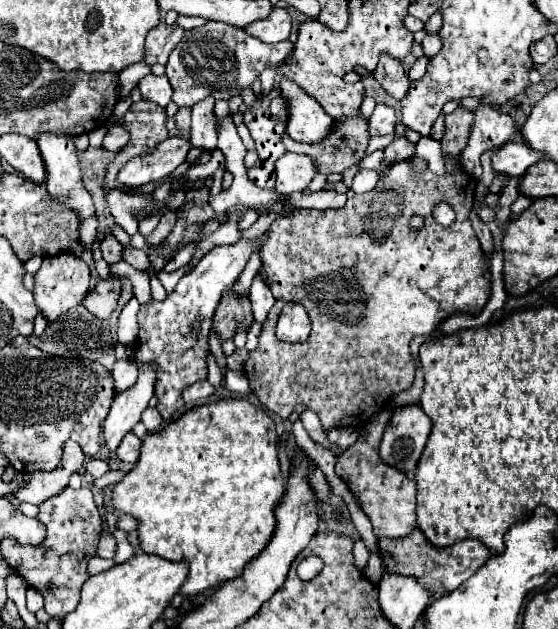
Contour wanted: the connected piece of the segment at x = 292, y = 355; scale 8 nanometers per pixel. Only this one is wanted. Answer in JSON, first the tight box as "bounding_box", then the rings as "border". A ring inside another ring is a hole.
{"bounding_box":[244,161,490,431],"border":[[[400,161],[400,163],[394,163],[388,177],[380,179],[378,185],[370,191],[370,193],[364,193],[364,195],[354,195],[352,199],[348,199],[348,203],[342,207],[342,209],[328,209],[328,211],[318,211],[318,209],[298,209],[294,211],[292,215],[284,217],[284,219],[276,219],[272,223],[272,227],[269,228],[268,239],[264,242],[262,247],[262,253],[260,253],[260,259],[262,259],[262,269],[260,269],[260,275],[262,279],[270,285],[272,289],[272,295],[276,297],[276,303],[280,301],[296,301],[300,305],[306,307],[308,311],[308,317],[312,321],[312,335],[308,337],[308,341],[304,345],[292,345],[292,343],[282,343],[282,341],[276,341],[276,335],[274,335],[274,329],[276,329],[276,321],[278,321],[278,305],[276,309],[268,315],[266,319],[266,325],[263,325],[261,335],[259,337],[258,347],[249,352],[249,358],[244,363],[244,373],[250,381],[250,389],[252,393],[260,399],[260,403],[264,407],[268,407],[268,411],[280,415],[284,421],[290,417],[290,413],[294,411],[294,407],[298,403],[306,405],[308,409],[316,411],[320,421],[322,421],[322,427],[324,431],[332,431],[336,427],[362,427],[372,415],[376,415],[378,411],[382,411],[384,403],[386,403],[386,397],[392,397],[404,389],[408,389],[414,381],[414,361],[412,361],[412,355],[410,355],[410,341],[416,337],[416,335],[428,335],[432,333],[440,321],[444,321],[448,315],[452,315],[454,311],[472,311],[472,313],[480,313],[484,309],[484,305],[488,303],[490,299],[490,269],[486,267],[486,257],[482,253],[482,247],[480,247],[480,241],[472,229],[472,223],[470,223],[470,211],[474,207],[474,189],[476,189],[476,179],[472,175],[468,175],[464,169],[454,169],[454,171],[448,171],[444,175],[434,175],[430,171],[424,171],[420,177],[414,175],[412,171],[412,161]],[[440,201],[446,201],[452,205],[452,209],[456,211],[456,221],[452,223],[452,227],[440,227],[434,217],[432,217],[432,207]],[[414,215],[422,215],[424,217],[424,225],[420,229],[420,235],[418,231],[414,231],[410,227],[410,219]]]}

